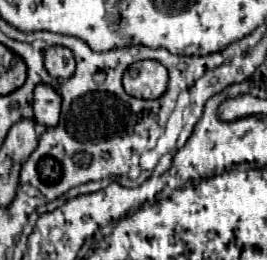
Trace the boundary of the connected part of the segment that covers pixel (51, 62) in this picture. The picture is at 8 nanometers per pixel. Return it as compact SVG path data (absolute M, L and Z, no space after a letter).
M54 45L44 51L44 65L52 77L68 79L74 73L76 61L74 61L74 55L70 49Z

